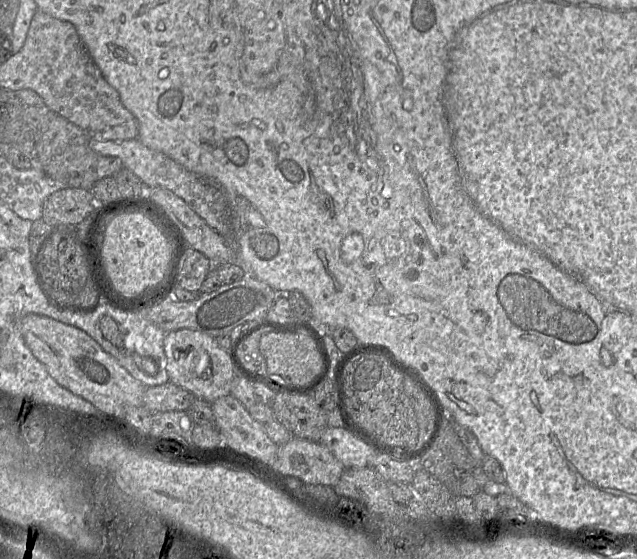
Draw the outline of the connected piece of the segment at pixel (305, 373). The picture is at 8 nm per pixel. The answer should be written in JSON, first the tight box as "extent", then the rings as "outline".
{"extent":[259,330,324,386],"outline":[[[304,330],[287,333],[266,331],[260,338],[259,349],[266,360],[268,376],[282,378],[289,385],[308,386],[323,373],[324,362],[317,342]]]}

